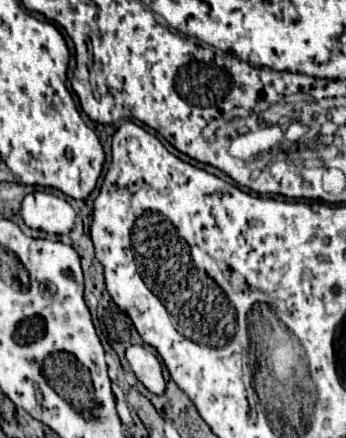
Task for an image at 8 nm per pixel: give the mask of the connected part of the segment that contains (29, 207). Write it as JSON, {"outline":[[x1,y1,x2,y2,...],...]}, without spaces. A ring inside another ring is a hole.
{"outline":[[32,192,24,198,20,216,32,230,66,234,74,226,76,212,64,198,58,198,52,192]]}

